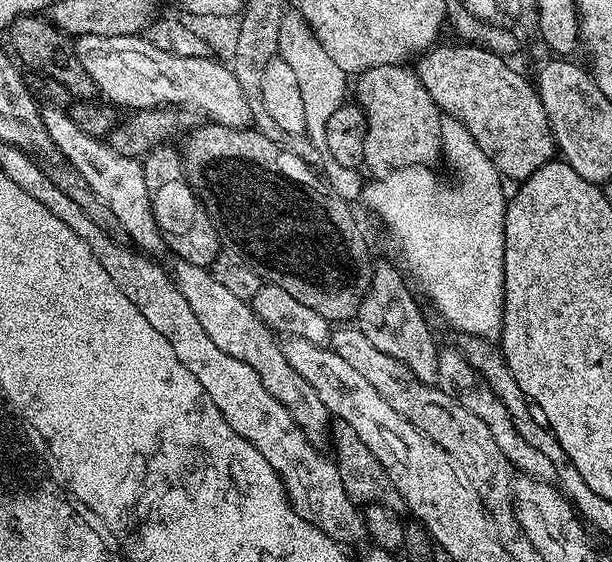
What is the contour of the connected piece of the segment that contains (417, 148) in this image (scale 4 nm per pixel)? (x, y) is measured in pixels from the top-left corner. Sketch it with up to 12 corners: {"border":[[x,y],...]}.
{"border":[[410,66],[360,74],[363,167],[440,162],[441,109]]}

